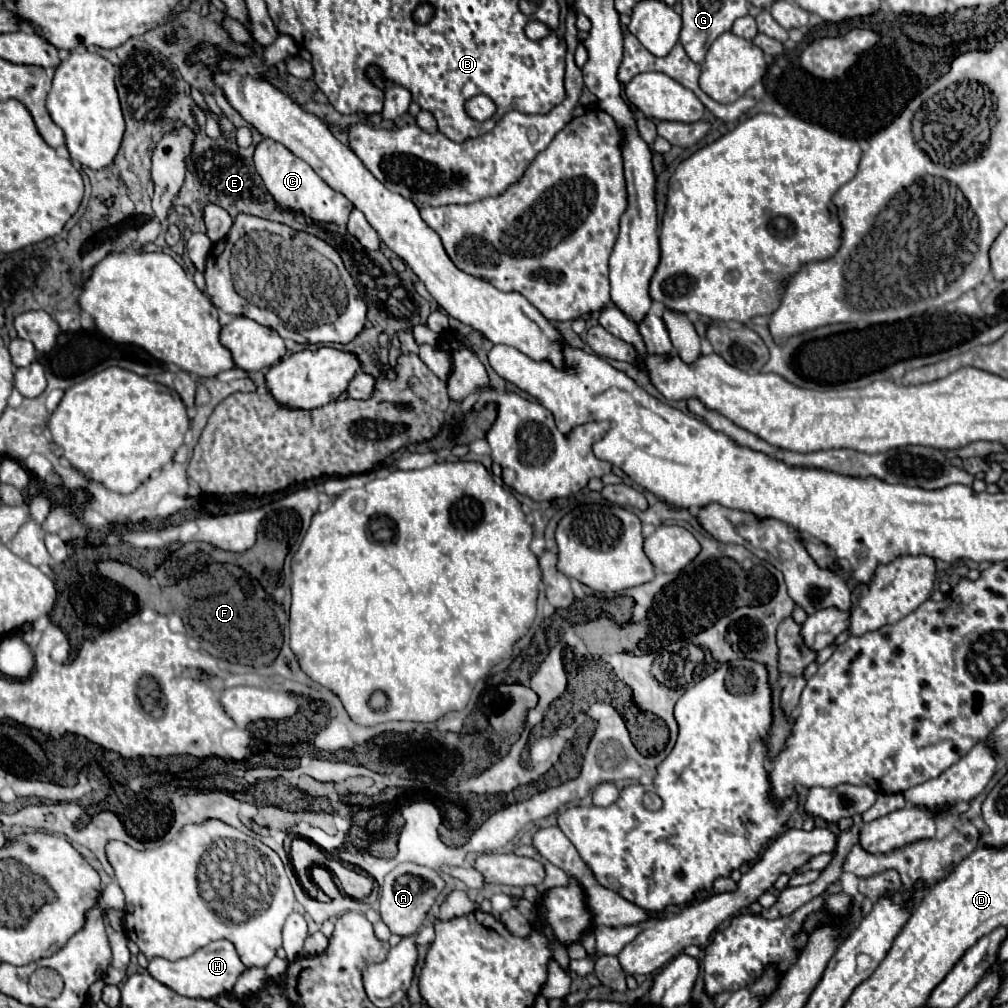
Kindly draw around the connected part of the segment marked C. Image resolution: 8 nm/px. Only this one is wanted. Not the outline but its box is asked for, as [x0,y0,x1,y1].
[253,138,353,225]

